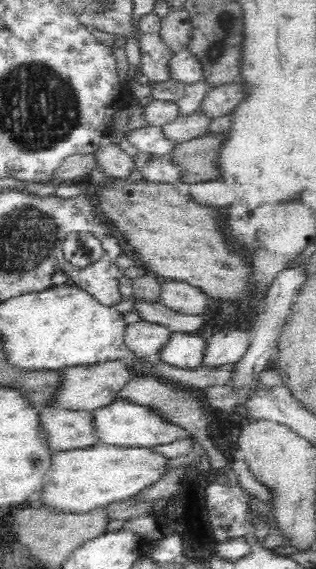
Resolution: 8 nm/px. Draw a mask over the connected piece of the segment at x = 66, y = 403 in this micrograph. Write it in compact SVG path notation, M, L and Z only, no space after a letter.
M120 359L93 365L79 365L62 372L62 384L55 397L55 408L93 411L107 407L119 399L119 393L135 374L133 368Z

